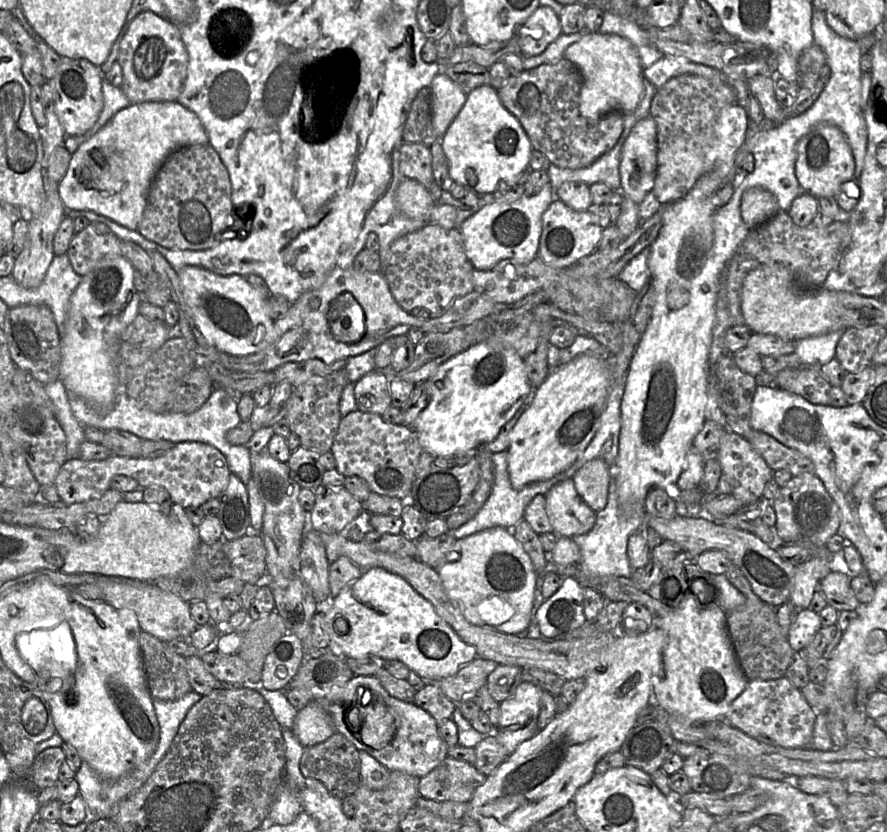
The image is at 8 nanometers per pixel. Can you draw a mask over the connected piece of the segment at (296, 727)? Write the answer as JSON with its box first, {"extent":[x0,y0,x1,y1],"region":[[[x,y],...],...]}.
{"extent":[291,699,336,747],"region":[[[311,699],[297,712],[291,730],[304,747],[323,742],[336,732],[331,717],[317,699]]]}

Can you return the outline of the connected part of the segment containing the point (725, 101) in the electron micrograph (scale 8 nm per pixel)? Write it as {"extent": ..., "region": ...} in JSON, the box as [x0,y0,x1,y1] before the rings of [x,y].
{"extent":[649,74,737,205],"region":[[[685,74],[665,83],[654,95],[649,115],[657,125],[657,174],[653,192],[662,205],[684,197],[706,173],[706,154],[721,110],[737,104],[735,90],[721,80]]]}

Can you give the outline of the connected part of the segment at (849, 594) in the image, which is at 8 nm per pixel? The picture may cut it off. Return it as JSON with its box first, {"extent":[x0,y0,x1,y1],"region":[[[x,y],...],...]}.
{"extent":[818,572,860,611],"region":[[[830,572],[819,581],[818,589],[824,594],[828,605],[838,611],[855,610],[860,605],[851,587],[851,577],[845,573]]]}

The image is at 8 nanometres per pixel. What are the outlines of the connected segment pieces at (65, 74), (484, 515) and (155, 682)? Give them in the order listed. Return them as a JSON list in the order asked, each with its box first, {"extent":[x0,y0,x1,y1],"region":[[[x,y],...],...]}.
[{"extent":[49,59,103,136],"region":[[[61,59],[55,77],[49,81],[54,88],[55,110],[67,136],[83,135],[98,120],[103,109],[102,80],[103,75],[86,59]]]},{"extent":[447,437,594,540],"region":[[[594,437],[588,446],[583,451],[581,455],[574,461],[574,463],[564,471],[558,473],[554,477],[542,481],[537,481],[530,483],[524,486],[521,489],[514,489],[509,480],[509,473],[508,473],[508,452],[507,450],[501,451],[499,453],[492,454],[492,462],[494,464],[495,469],[495,478],[494,484],[491,490],[491,493],[486,500],[485,504],[482,508],[478,511],[478,513],[469,521],[461,525],[455,530],[450,530],[447,532],[448,535],[453,536],[456,540],[467,537],[471,534],[476,532],[493,528],[493,527],[503,527],[509,529],[513,532],[514,526],[524,518],[524,510],[529,502],[538,494],[545,495],[552,486],[555,484],[566,480],[568,478],[573,478],[574,474],[578,469],[580,469],[585,463],[592,460],[586,454],[590,445],[594,443]]]},{"extent":[140,631,192,701],"region":[[[145,631],[140,635],[140,650],[153,699],[174,701],[192,691],[183,655]]]}]

